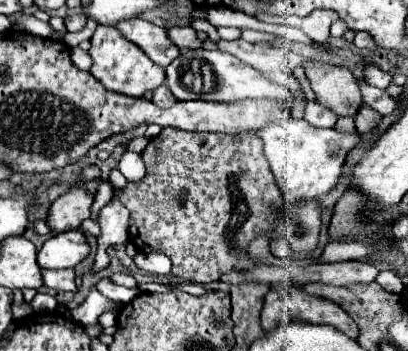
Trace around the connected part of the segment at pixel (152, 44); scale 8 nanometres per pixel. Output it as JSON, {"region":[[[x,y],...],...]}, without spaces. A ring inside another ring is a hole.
{"region":[[[129,19],[125,23],[117,23],[115,29],[123,37],[139,45],[147,53],[147,57],[151,57],[151,61],[155,61],[161,67],[167,67],[173,59],[181,55],[181,51],[169,41],[167,29],[155,23],[143,19]]]}

